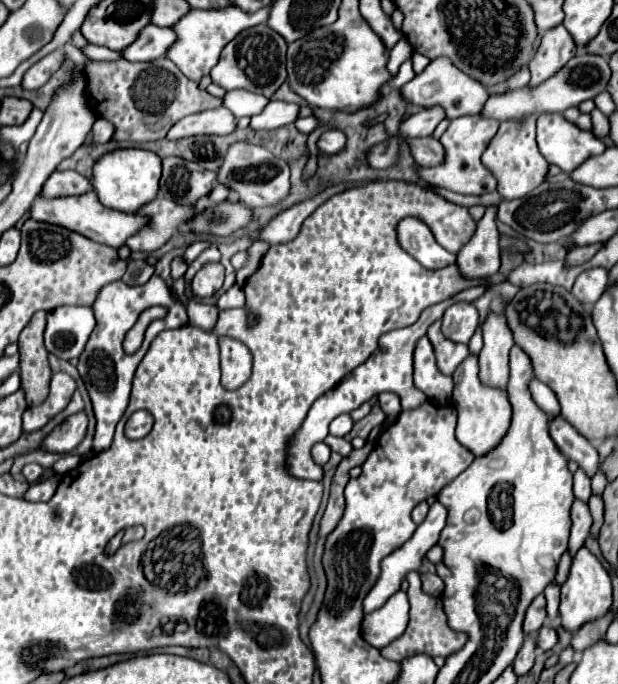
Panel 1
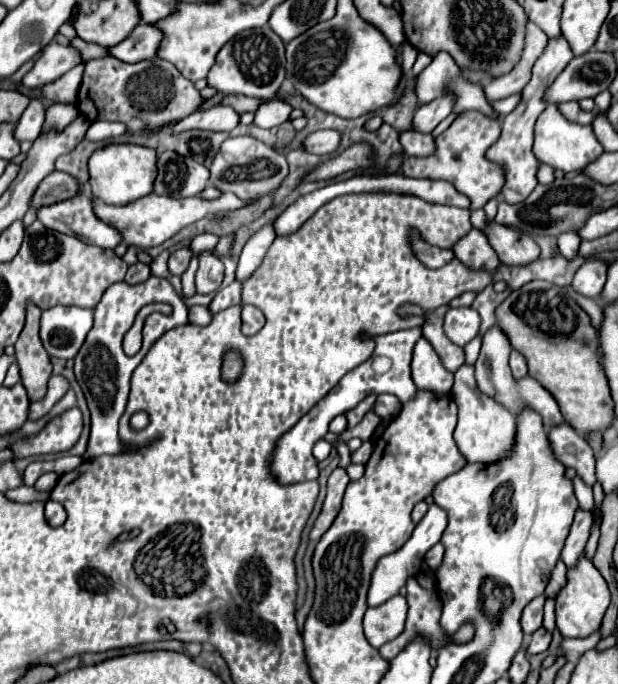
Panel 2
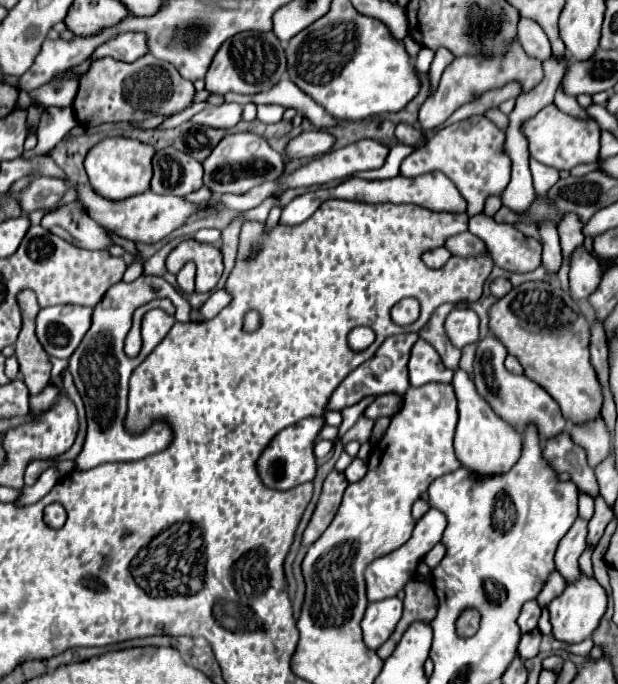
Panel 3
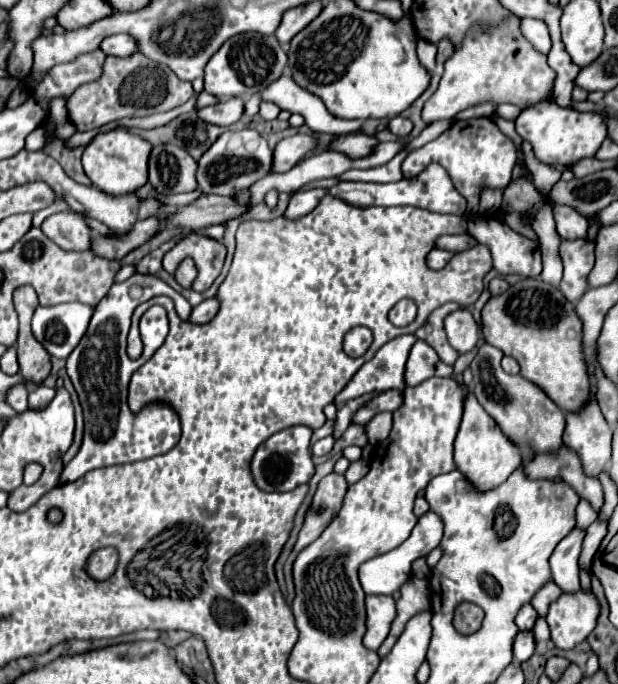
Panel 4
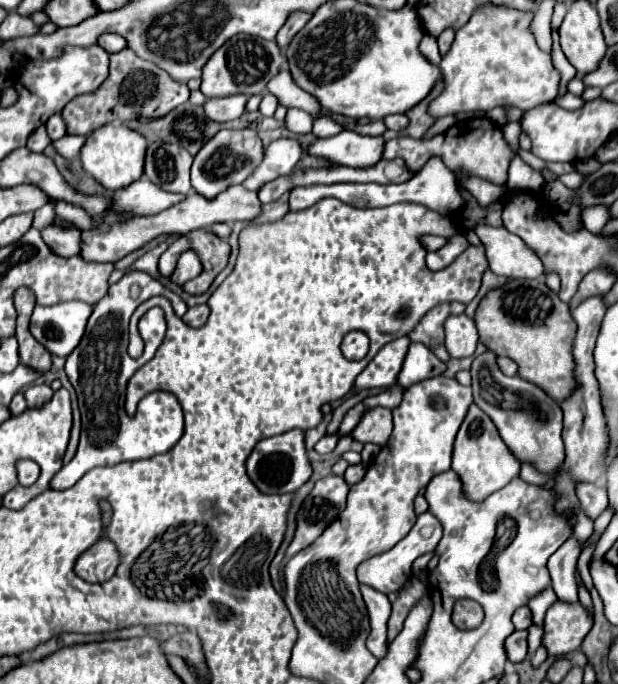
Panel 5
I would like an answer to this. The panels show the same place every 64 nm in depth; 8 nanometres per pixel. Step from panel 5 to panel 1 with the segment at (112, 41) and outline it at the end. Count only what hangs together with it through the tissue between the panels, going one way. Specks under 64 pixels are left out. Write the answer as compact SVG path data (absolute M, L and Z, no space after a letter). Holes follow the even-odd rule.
M148 24L128 46L128 50L120 50L120 56L128 62L152 62L160 58L176 40L176 34L170 28L160 28L154 24Z

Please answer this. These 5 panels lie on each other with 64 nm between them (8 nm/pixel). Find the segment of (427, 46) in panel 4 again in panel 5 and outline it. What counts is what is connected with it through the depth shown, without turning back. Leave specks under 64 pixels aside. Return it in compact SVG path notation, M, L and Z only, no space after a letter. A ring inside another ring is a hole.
M424 36L422 38L422 42L420 42L420 52L426 56L426 58L430 58L430 62L432 64L438 64L440 62L440 52L438 52L438 44L436 44L436 38L432 38L432 36Z

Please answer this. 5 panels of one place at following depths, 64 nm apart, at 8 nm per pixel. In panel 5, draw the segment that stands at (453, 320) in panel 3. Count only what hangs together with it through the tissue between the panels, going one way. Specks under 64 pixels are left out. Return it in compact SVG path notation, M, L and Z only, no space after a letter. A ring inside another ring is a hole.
M466 314L450 316L444 324L446 328L446 350L452 358L466 358L472 356L478 344L478 330L474 320Z

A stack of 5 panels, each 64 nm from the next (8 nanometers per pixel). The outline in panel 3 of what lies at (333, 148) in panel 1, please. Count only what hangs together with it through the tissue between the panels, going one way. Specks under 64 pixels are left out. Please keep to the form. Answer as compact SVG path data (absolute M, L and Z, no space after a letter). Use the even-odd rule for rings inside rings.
M312 130L312 132L302 132L296 138L292 138L286 148L284 148L284 164L294 160L294 158L314 158L330 152L334 138L328 132L322 130Z

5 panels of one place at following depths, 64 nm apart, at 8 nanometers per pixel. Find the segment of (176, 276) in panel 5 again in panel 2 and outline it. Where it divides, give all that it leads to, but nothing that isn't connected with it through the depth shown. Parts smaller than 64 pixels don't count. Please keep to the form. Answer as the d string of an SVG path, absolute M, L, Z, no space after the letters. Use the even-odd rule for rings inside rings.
M192 258L190 260L190 266L186 268L186 272L180 276L180 280L182 280L182 290L184 290L184 296L186 298L190 298L196 290L194 290L194 274L196 274L196 270L198 270L198 260L196 258Z

